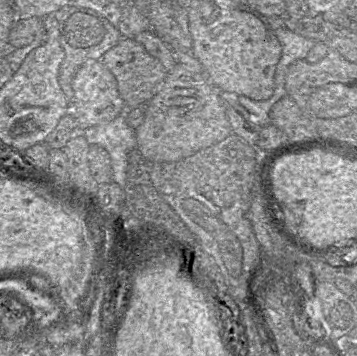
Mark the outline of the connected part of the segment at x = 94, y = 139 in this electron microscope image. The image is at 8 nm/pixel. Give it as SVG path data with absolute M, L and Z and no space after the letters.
M125 116L87 128L83 133L89 145L105 149L111 159L112 181L124 189L129 153L136 149L136 129L128 126Z

